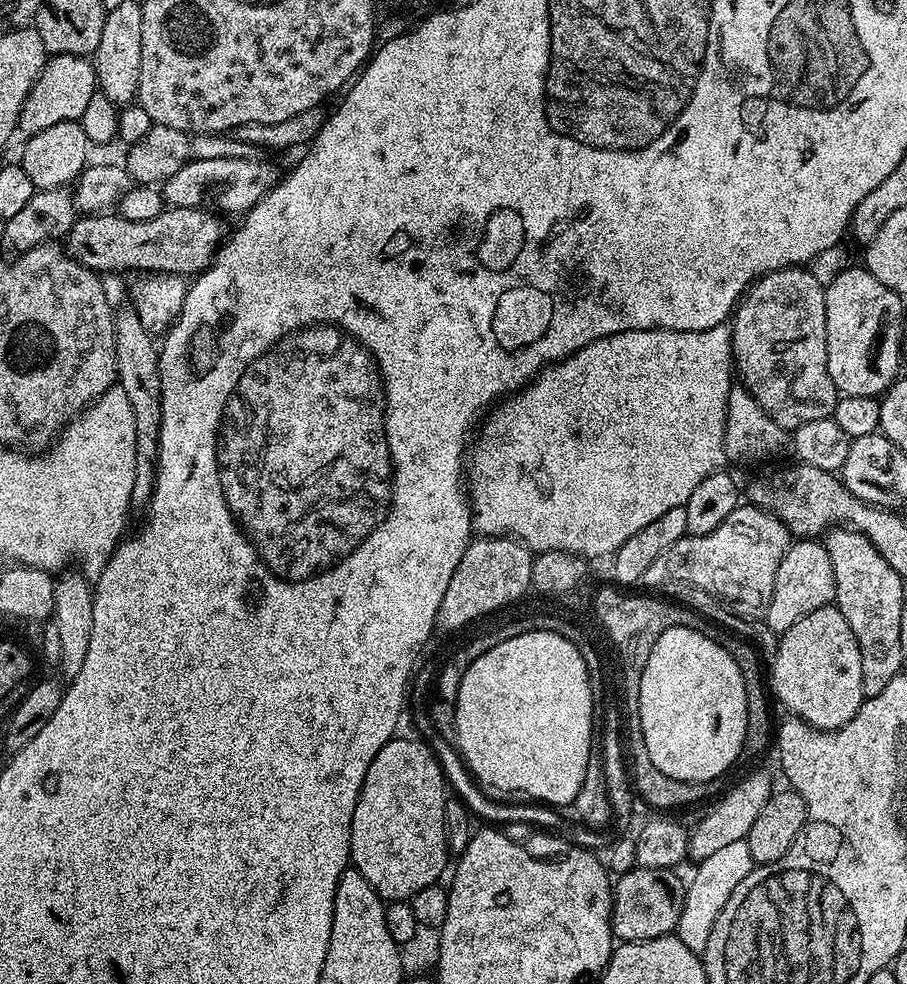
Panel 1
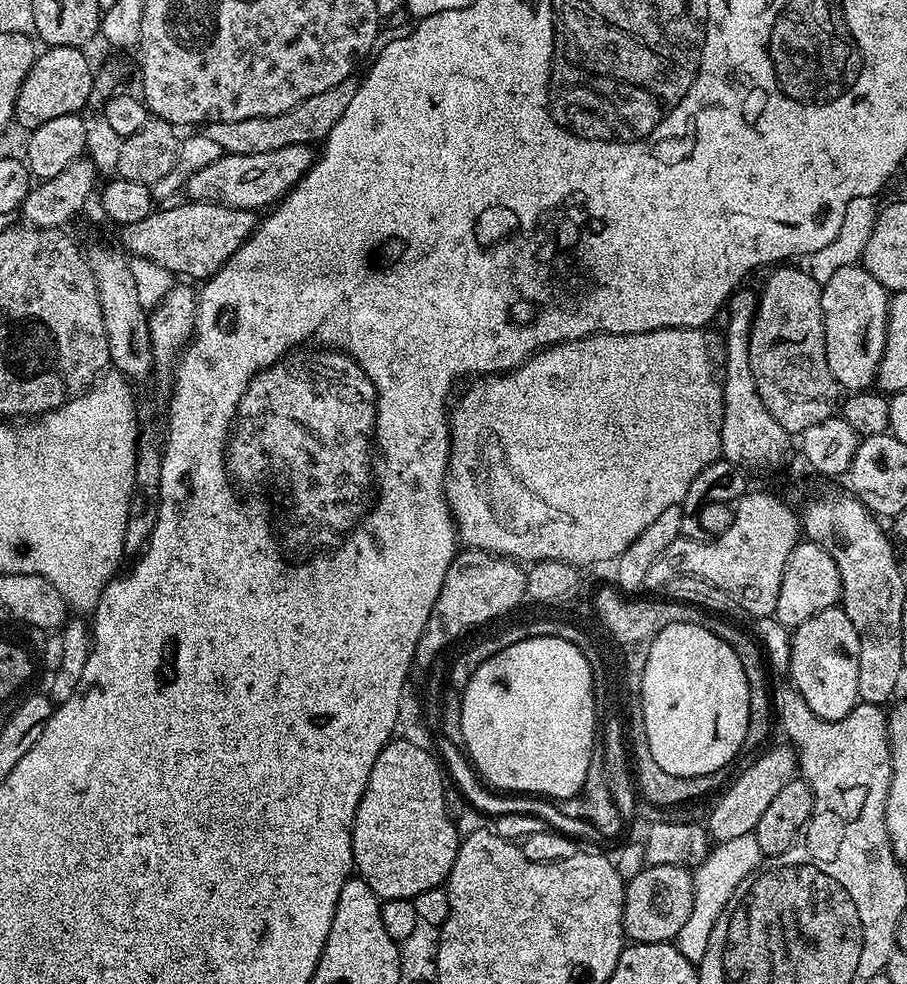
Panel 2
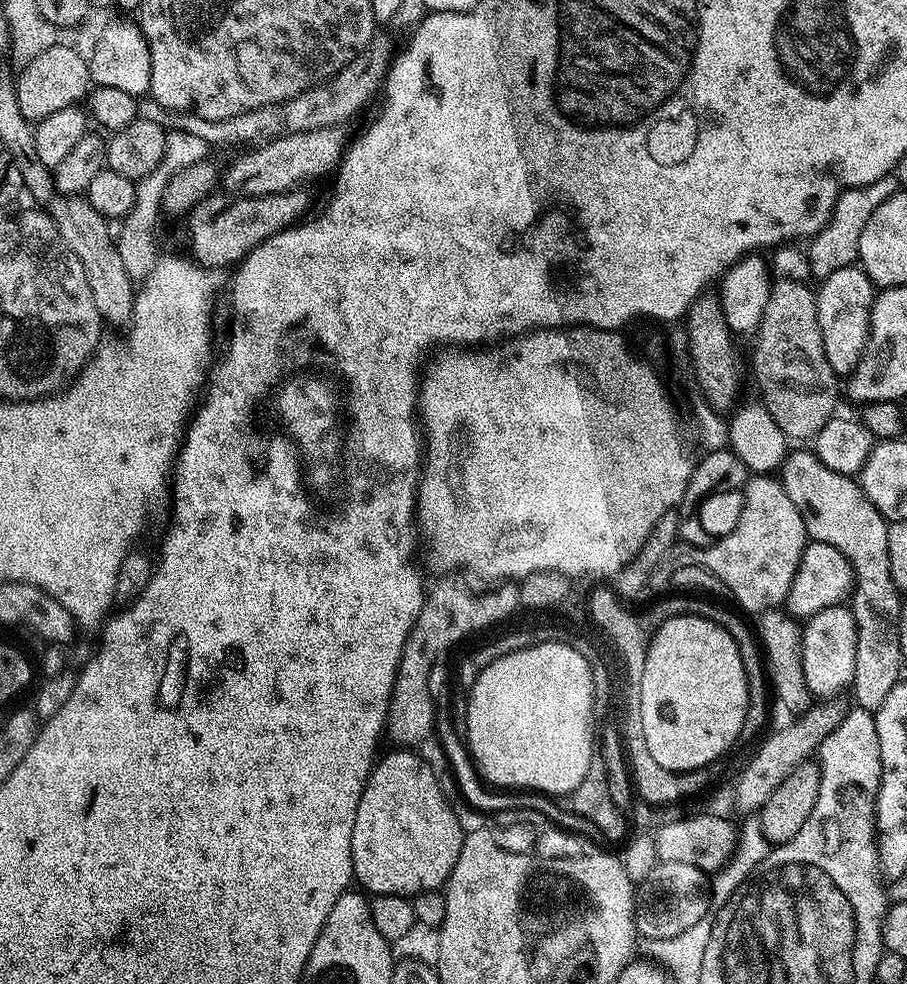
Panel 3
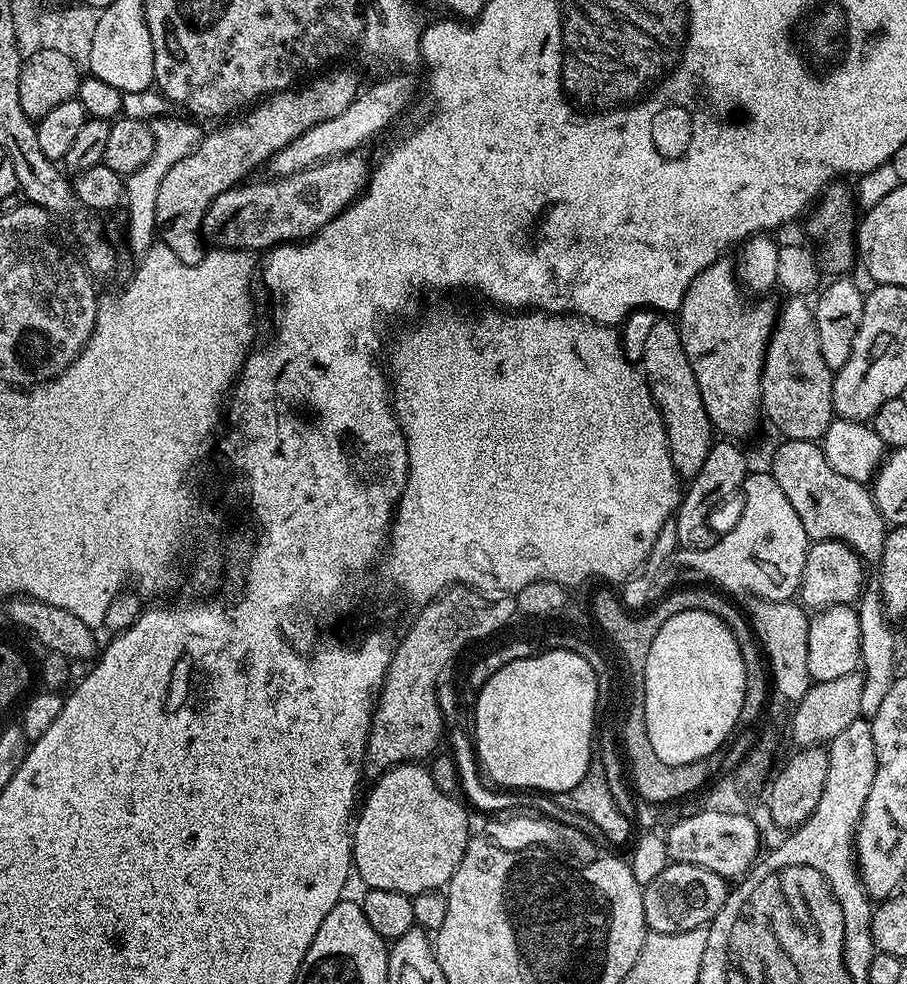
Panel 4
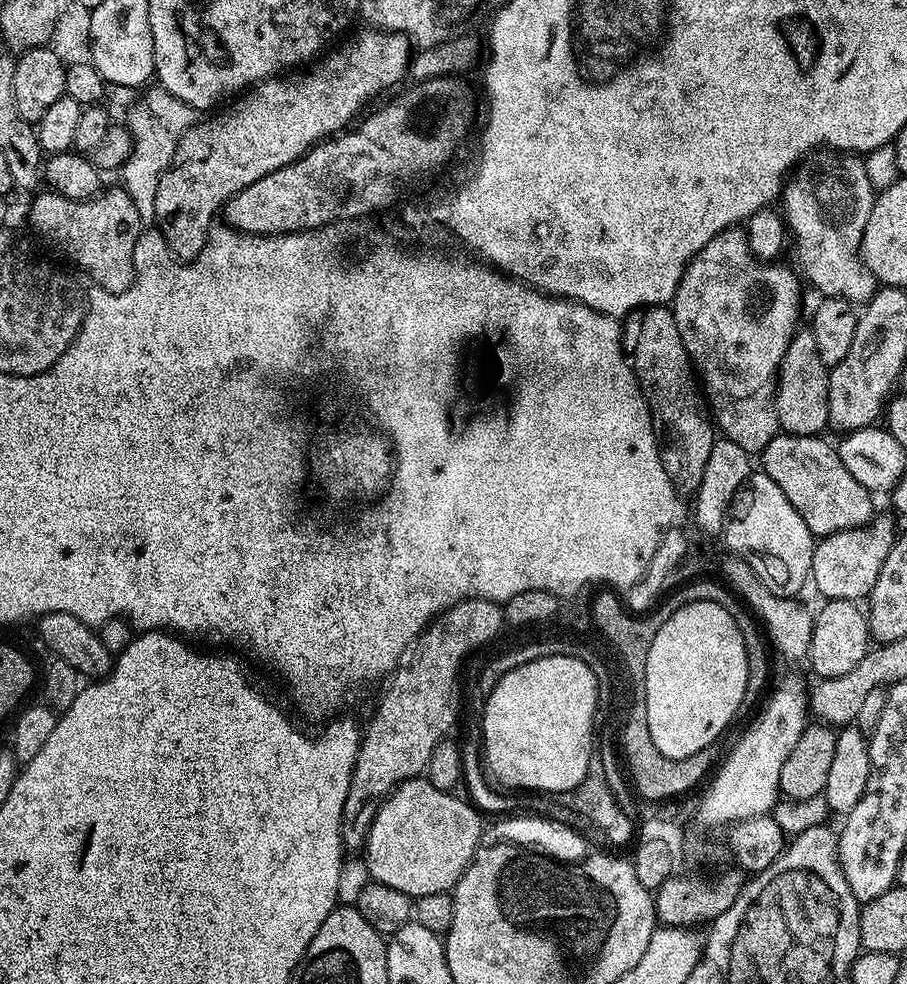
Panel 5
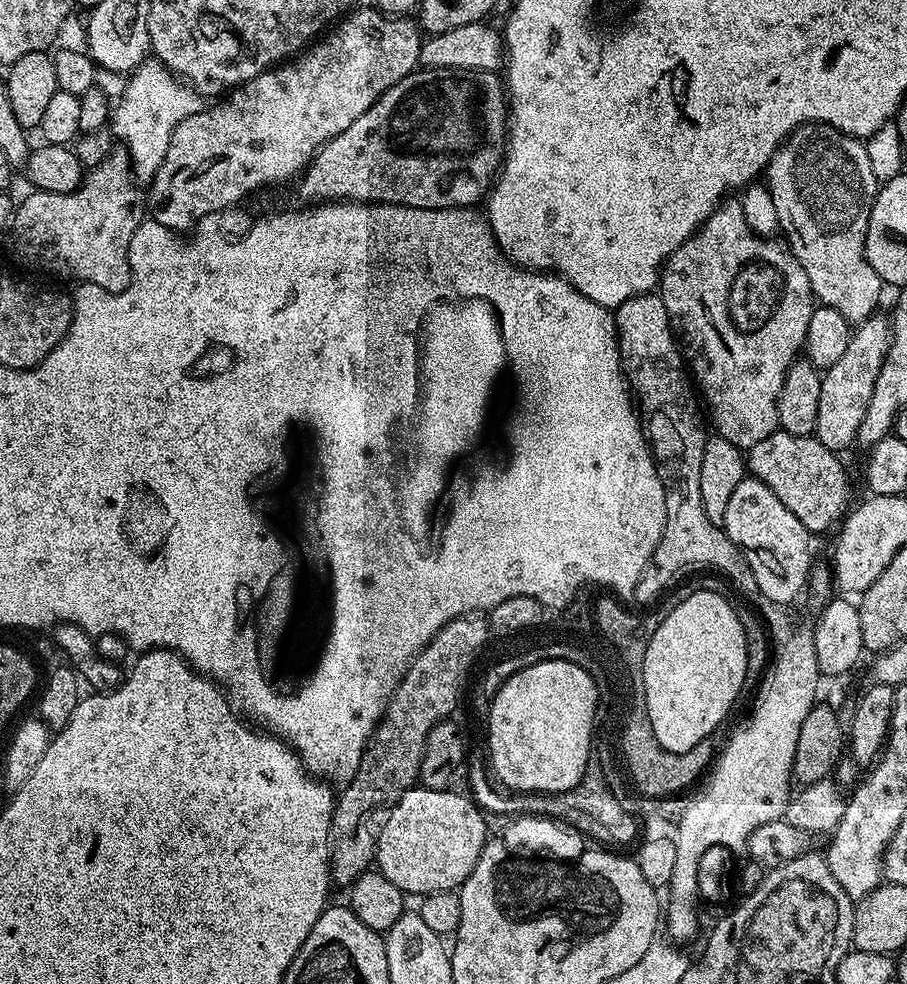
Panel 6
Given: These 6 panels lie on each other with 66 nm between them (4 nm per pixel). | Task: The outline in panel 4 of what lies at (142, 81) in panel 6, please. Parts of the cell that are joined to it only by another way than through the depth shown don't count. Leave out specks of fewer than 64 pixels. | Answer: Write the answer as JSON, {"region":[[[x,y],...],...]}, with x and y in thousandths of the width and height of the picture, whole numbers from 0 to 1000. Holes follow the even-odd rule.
{"region":[[[192,116],[176,118],[166,123],[165,129],[170,136],[170,157],[168,163],[157,169],[157,173],[148,173],[148,177],[139,180],[137,185],[137,207],[141,211],[141,252],[150,259],[150,262],[158,262],[168,249],[174,244],[174,221],[179,200],[176,190],[179,181],[192,173],[195,165],[201,165],[211,157],[223,141],[223,133],[211,121],[197,122]],[[208,122],[208,123],[207,123]],[[173,236],[173,240],[172,240]]]}

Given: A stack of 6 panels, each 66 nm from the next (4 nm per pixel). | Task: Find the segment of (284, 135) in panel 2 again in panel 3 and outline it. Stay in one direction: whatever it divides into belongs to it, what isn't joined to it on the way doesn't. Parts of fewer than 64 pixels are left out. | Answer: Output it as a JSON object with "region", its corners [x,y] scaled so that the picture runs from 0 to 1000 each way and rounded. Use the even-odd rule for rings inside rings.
{"region":[[[422,35],[410,38],[409,43],[378,69],[373,76],[367,77],[359,86],[350,86],[341,92],[326,97],[313,106],[299,106],[286,109],[283,112],[262,116],[257,120],[229,121],[221,120],[208,114],[187,114],[166,100],[155,101],[151,105],[151,121],[161,124],[171,124],[182,133],[194,133],[217,137],[230,149],[258,148],[286,148],[301,143],[308,138],[333,133],[346,133],[357,129],[374,129],[393,117],[399,108],[422,88],[423,77],[428,73],[434,48]]]}

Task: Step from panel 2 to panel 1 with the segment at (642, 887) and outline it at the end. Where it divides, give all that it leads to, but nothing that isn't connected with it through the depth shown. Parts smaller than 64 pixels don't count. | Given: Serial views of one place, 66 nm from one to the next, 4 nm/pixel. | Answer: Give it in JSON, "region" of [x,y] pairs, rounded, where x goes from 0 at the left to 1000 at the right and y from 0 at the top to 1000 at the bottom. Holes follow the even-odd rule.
{"region":[[[707,882],[680,889],[675,903],[675,950],[680,956],[714,956],[740,950],[750,932],[748,894],[740,883]]]}

